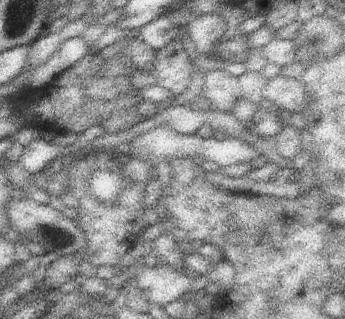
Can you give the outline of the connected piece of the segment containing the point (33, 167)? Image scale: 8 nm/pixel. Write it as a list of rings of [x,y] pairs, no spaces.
[[[36,138],[23,147],[23,154],[16,160],[24,170],[34,175],[47,167],[53,159],[63,152],[61,146]]]

